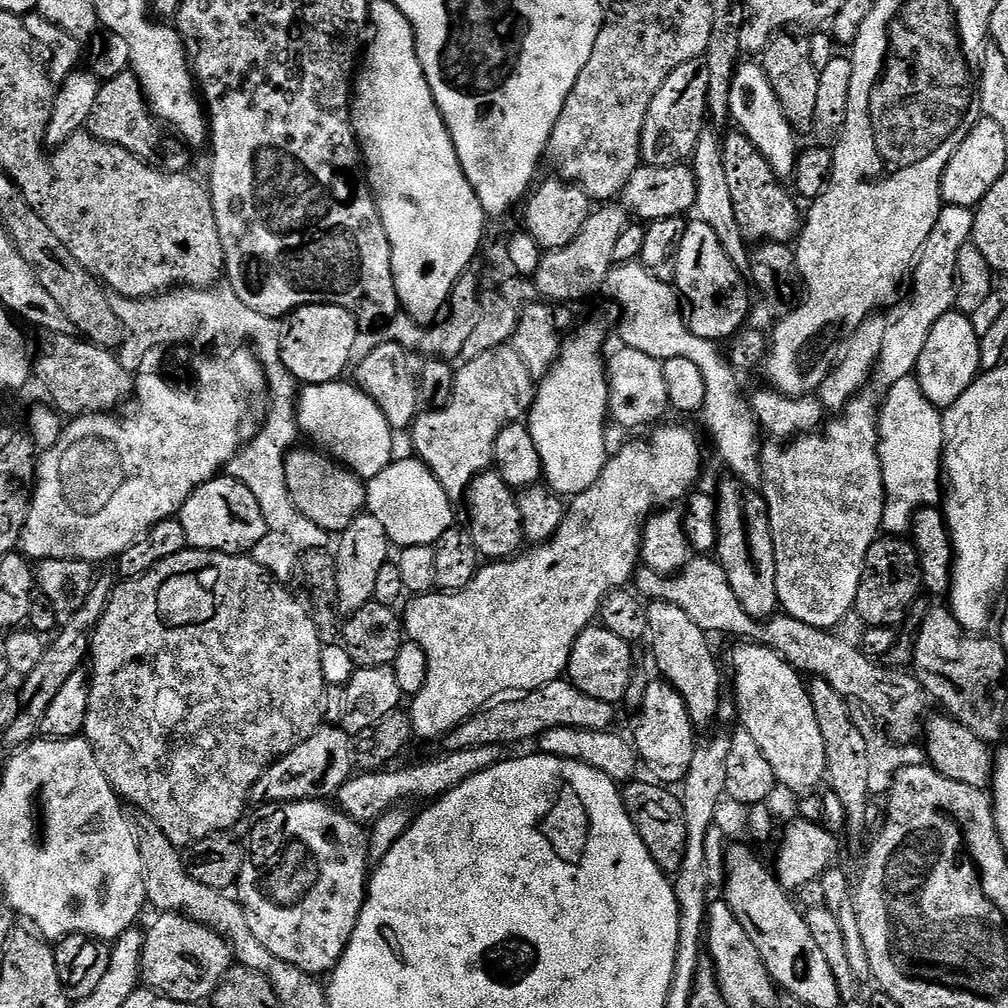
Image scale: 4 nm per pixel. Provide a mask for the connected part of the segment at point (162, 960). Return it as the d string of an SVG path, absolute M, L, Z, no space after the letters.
M161 912L144 932L140 959L140 978L145 989L159 992L171 1000L196 1006L211 1001L216 987L233 967L232 947L213 928L191 920L181 912Z

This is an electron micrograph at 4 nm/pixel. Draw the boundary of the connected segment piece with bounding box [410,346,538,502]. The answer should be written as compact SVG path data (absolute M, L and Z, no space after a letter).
M512 346L490 349L488 353L478 354L464 362L455 369L456 381L449 404L444 408L421 411L410 429L412 444L416 447L415 455L431 470L434 478L438 478L442 489L453 502L463 501L474 478L493 467L499 435L507 424L523 421L527 417L536 399L538 385L521 354Z

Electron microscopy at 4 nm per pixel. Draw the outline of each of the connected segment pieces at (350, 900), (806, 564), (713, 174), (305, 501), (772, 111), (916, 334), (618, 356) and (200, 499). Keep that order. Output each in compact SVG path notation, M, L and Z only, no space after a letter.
M323 799L290 800L287 804L273 807L271 811L272 813L269 816L262 817L253 826L252 833L249 834L248 840L246 839L246 851L238 881L238 899L241 906L244 907L246 922L250 922L250 930L254 930L254 938L258 938L258 942L262 942L262 946L266 946L266 950L270 950L270 954L282 958L282 962L290 962L290 966L298 966L298 970L306 970L313 974L331 973L332 969L336 967L336 963L342 958L342 954L354 934L356 924L360 921L360 911L364 905L370 879L370 857L365 829L355 820L350 819L345 812L341 812L339 807L333 806Z
M869 390L861 391L848 401L846 407L839 413L837 420L829 419L822 430L811 434L797 436L787 442L765 443L760 454L762 481L762 495L768 501L768 517L772 527L772 541L774 542L774 558L776 559L776 585L780 608L798 622L806 622L815 628L835 629L847 618L856 606L858 586L862 582L862 570L866 562L866 554L870 546L881 535L884 527L884 483L882 482L882 466L880 465L880 407L878 396Z
M705 130L698 138L696 149L690 157L690 167L696 176L698 194L696 195L695 219L701 220L714 234L718 234L718 242L722 242L722 248L734 266L742 273L752 271L752 257L750 255L749 241L744 239L742 230L738 226L738 217L734 214L734 201L730 199L730 186L726 179L726 166L724 165L724 149L721 137L712 130Z
M296 446L285 458L285 478L290 498L294 498L294 506L298 506L298 510L306 514L306 518L310 518L310 522L314 522L314 526L318 526L323 532L345 532L350 522L354 522L354 518L365 511L368 503L365 481L351 469L337 463L332 456L315 447L309 447Z
M741 63L736 69L733 85L730 86L729 114L735 127L754 142L754 146L766 158L766 162L776 171L777 176L787 178L798 168L798 133L780 105L780 98L763 67L759 63Z
M953 204L941 207L934 222L934 230L930 230L930 238L926 238L924 248L920 251L910 276L913 286L920 288L912 300L912 308L906 309L904 316L898 317L896 322L894 320L888 325L885 344L874 369L875 378L877 376L884 386L890 386L915 373L916 363L922 354L922 346L926 346L932 327L938 322L938 318L953 311L956 302L958 250L962 250L962 246L971 241L973 226L973 209L959 208Z
M621 347L621 352L616 352L613 354L612 358L610 356L610 361L607 363L607 380L608 380L608 387L611 388L611 401L610 401L610 416L611 419L617 420L618 423L621 424L624 428L644 428L647 424L655 425L657 422L655 420L660 420L664 416L664 411L669 411L670 405L668 403L668 391L666 390L666 374L664 373L664 365L661 361L655 360L649 354L644 354L641 350L636 350L627 347Z
M227 474L215 476L210 482L198 486L180 507L178 519L182 522L182 530L186 530L188 547L207 552L225 552L235 556L248 554L268 532L258 498L254 498L242 482Z

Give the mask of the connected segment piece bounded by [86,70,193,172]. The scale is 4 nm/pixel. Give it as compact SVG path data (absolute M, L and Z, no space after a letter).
M131 70L118 74L118 78L111 82L101 83L98 102L94 102L94 114L90 114L86 128L98 139L130 150L153 168L160 168L164 172L189 171L188 163L191 162L193 153L188 145L175 135L168 134L164 140L163 134L160 133L161 121L153 114L148 99L144 97L140 79Z

